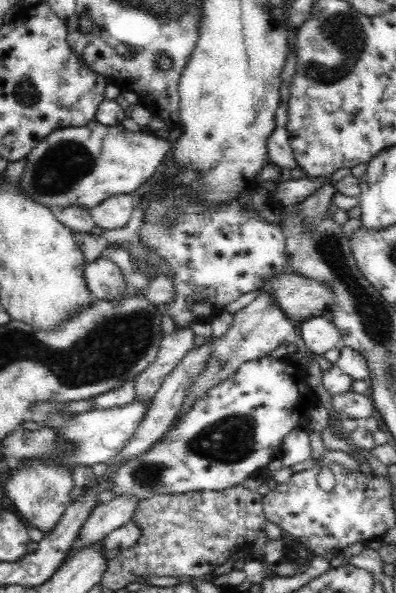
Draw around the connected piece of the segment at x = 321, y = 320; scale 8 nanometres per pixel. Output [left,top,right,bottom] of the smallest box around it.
[299,314,342,354]

